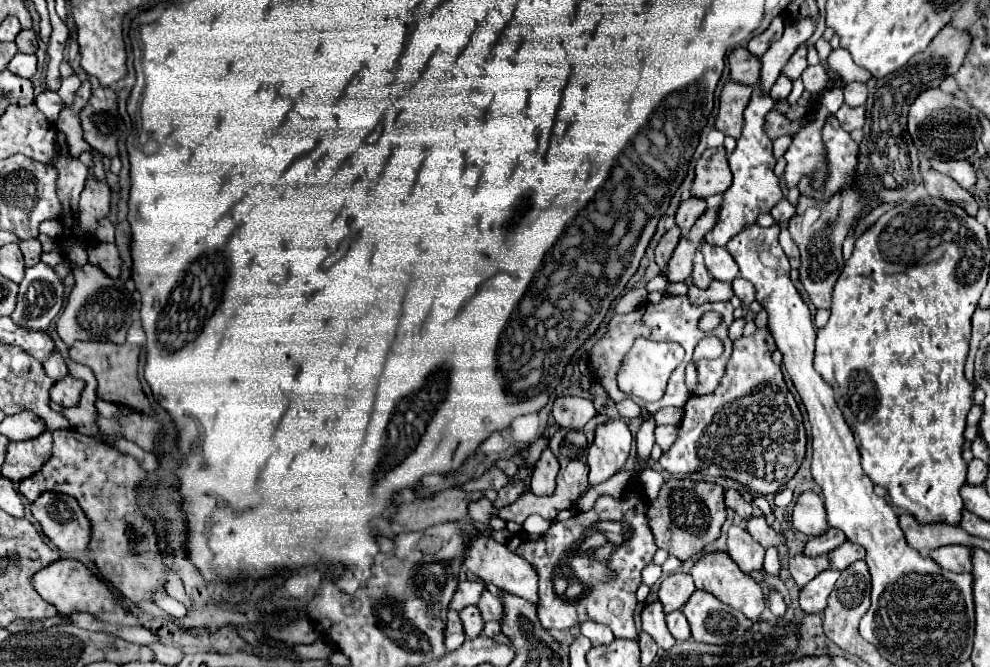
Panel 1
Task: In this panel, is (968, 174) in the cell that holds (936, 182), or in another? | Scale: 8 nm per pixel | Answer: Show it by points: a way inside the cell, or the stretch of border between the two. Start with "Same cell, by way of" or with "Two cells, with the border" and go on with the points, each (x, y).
Two cells, with the border (932, 166), (936, 171), (951, 177), (964, 189), (972, 191)

